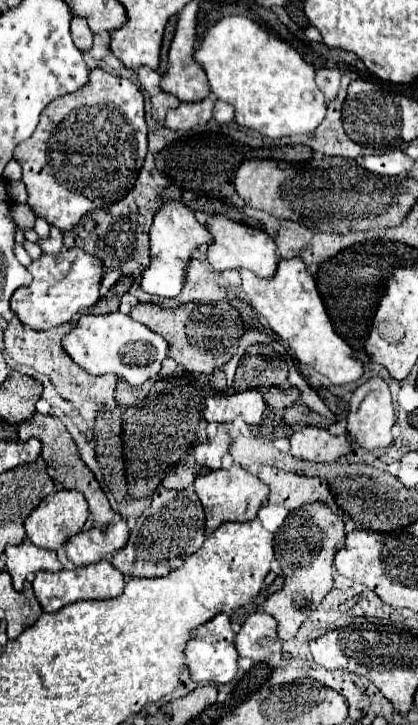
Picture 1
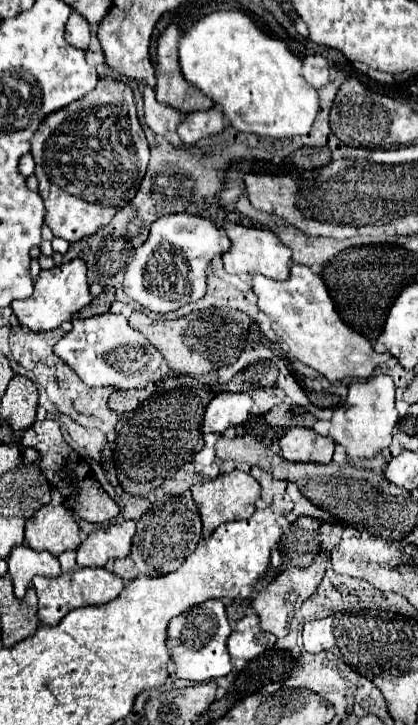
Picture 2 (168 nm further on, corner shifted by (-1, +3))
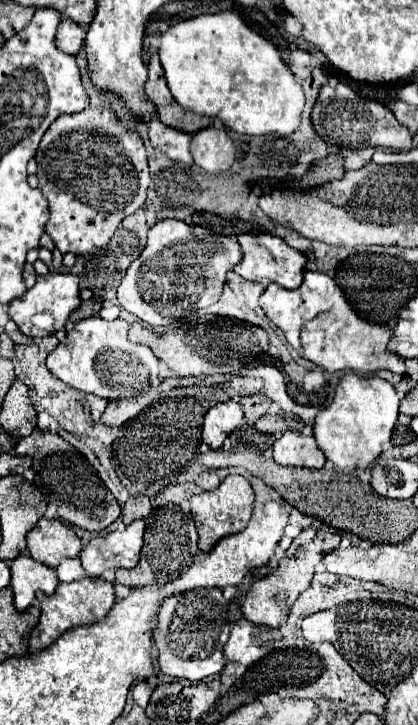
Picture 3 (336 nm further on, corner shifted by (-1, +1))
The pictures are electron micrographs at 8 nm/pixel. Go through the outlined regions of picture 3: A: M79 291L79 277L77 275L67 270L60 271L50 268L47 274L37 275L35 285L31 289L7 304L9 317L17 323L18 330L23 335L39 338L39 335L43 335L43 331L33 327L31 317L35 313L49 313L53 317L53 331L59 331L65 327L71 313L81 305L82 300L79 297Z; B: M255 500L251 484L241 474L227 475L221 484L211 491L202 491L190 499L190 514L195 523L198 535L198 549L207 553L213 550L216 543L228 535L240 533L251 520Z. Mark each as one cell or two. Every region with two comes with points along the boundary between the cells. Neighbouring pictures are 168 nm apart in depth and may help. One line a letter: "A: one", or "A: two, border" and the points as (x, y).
A: one
B: one

